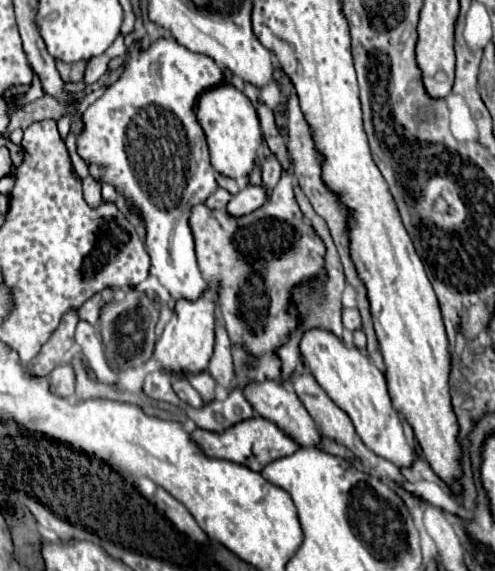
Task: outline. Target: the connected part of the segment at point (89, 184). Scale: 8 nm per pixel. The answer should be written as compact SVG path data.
M86 177L86 179L82 181L82 189L84 189L84 199L86 199L86 203L88 203L88 205L96 207L96 205L100 205L100 203L102 203L100 187L102 187L102 185L100 185L98 181L94 181L92 177Z

